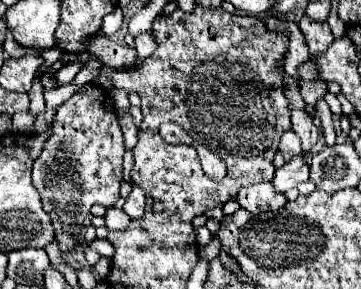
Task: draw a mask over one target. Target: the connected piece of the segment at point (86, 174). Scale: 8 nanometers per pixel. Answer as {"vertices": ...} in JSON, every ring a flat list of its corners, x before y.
{"vertices":[[93,83,83,85,79,91,75,91,59,109,57,117,53,121,53,133,43,147,41,155,33,163,33,185,41,193,41,203,47,215,51,217,53,229,55,229,55,241,59,243,59,249,63,253,75,249,81,243,81,227,85,233,85,223,89,219,89,211,95,203,101,205,113,205,119,197,119,183,123,179,123,133,113,109,113,99,109,93]]}

